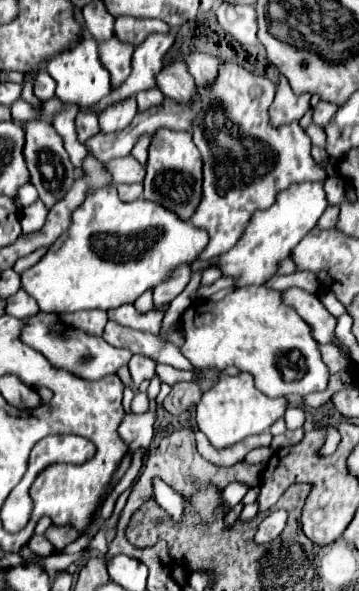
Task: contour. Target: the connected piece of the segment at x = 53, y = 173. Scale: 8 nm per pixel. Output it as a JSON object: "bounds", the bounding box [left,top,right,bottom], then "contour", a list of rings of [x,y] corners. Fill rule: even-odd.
{"bounds":[24,120,76,208],"contour":[[[30,120],[30,122],[24,122],[24,130],[26,130],[24,156],[28,162],[28,170],[32,174],[32,184],[36,186],[40,200],[46,204],[46,208],[52,208],[72,188],[72,184],[76,180],[76,168],[72,166],[72,162],[68,158],[68,152],[62,144],[62,138],[56,134],[56,130],[52,128],[50,122]]]}

